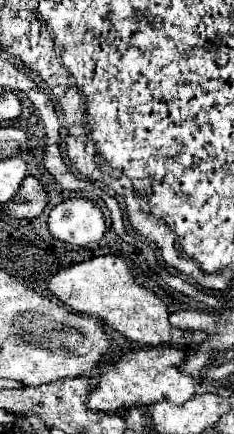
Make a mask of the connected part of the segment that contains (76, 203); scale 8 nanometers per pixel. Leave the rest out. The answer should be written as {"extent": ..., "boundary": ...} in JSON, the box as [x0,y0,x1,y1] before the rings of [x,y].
{"extent":[48,197,106,245],"boundary":[[[74,197],[58,203],[50,211],[48,229],[54,239],[72,245],[88,245],[102,239],[106,221],[94,201]]]}

